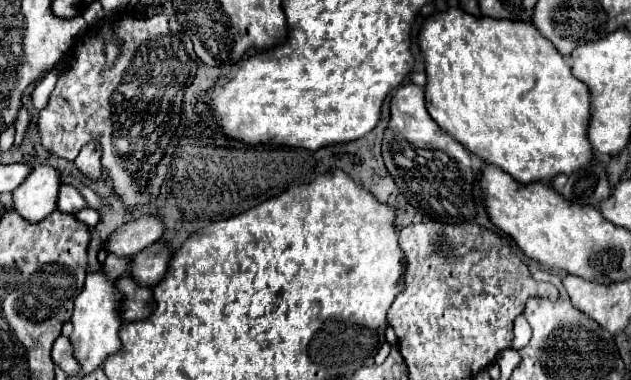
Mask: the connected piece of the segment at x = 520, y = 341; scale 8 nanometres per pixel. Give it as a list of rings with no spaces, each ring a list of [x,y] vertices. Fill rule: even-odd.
[[[520,313],[514,321],[514,345],[512,345],[512,349],[520,349],[528,341],[530,341],[530,325],[528,325],[526,317]]]

